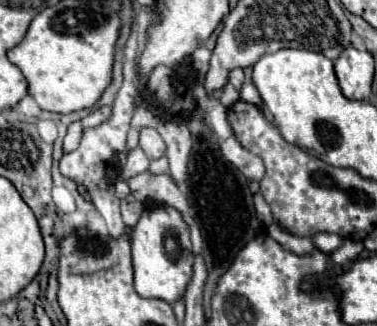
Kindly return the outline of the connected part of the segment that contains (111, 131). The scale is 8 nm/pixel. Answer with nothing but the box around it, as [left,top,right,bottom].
[61,57,135,239]

